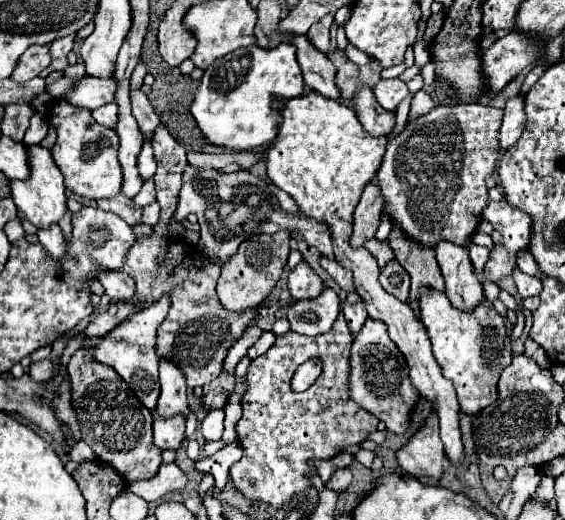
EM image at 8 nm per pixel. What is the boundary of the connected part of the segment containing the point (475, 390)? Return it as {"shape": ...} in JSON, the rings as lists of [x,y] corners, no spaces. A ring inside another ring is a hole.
{"shape":[[[421,287],[419,315],[427,327],[429,339],[433,343],[433,355],[443,369],[443,375],[453,381],[461,411],[475,415],[483,407],[497,399],[497,381],[501,371],[511,363],[511,341],[505,319],[497,313],[491,301],[485,297],[477,309],[463,313],[453,307],[443,291]]]}

